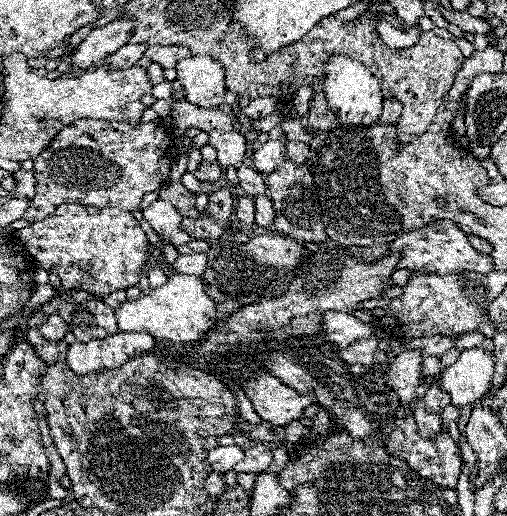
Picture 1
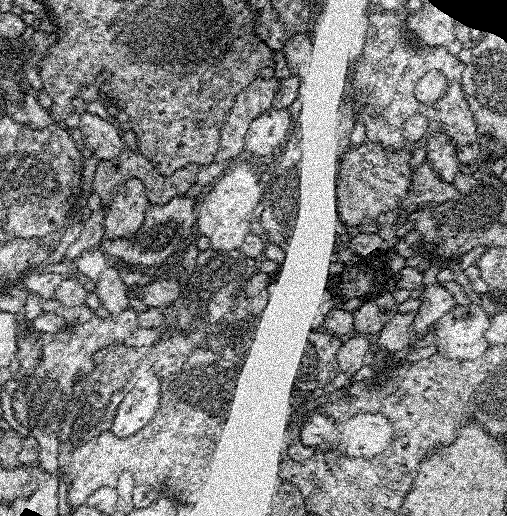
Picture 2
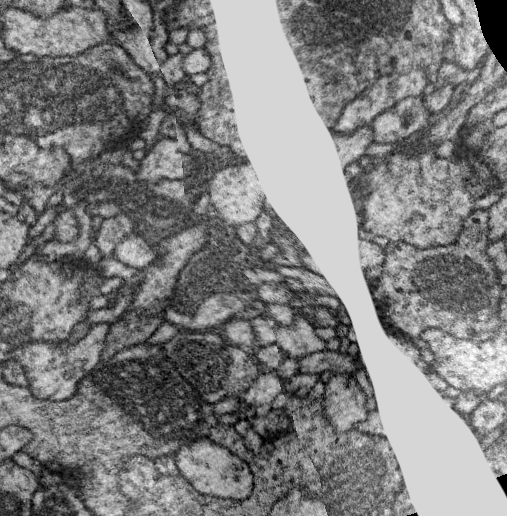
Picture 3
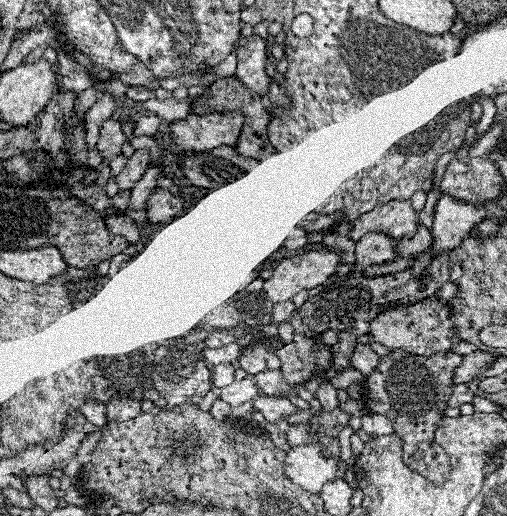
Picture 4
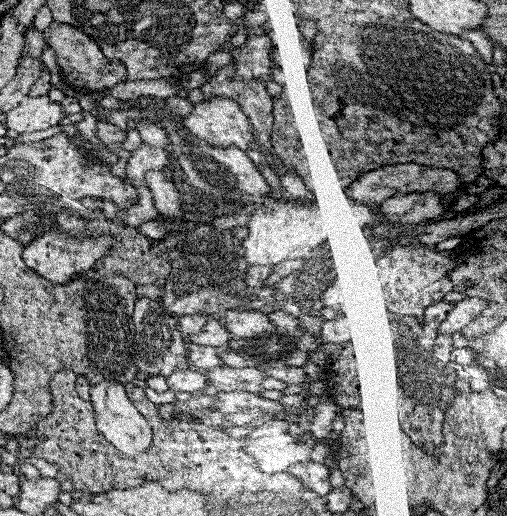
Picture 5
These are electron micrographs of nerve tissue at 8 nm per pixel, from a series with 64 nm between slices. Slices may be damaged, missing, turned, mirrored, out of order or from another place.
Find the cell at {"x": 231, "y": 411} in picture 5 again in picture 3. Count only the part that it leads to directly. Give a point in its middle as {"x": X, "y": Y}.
{"x": 321, "y": 362}

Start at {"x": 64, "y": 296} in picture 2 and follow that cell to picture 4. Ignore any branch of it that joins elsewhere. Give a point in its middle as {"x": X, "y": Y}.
{"x": 112, "y": 140}

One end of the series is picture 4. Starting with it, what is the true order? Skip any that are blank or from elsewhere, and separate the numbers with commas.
4, 2, 5, 3, 1

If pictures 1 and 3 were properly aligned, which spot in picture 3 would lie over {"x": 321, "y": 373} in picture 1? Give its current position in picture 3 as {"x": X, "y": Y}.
{"x": 138, "y": 193}

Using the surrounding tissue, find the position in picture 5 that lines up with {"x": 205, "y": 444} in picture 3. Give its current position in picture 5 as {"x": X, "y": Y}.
{"x": 120, "y": 392}

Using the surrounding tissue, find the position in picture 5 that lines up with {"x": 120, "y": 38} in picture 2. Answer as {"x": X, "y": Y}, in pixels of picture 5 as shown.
{"x": 374, "y": 33}

